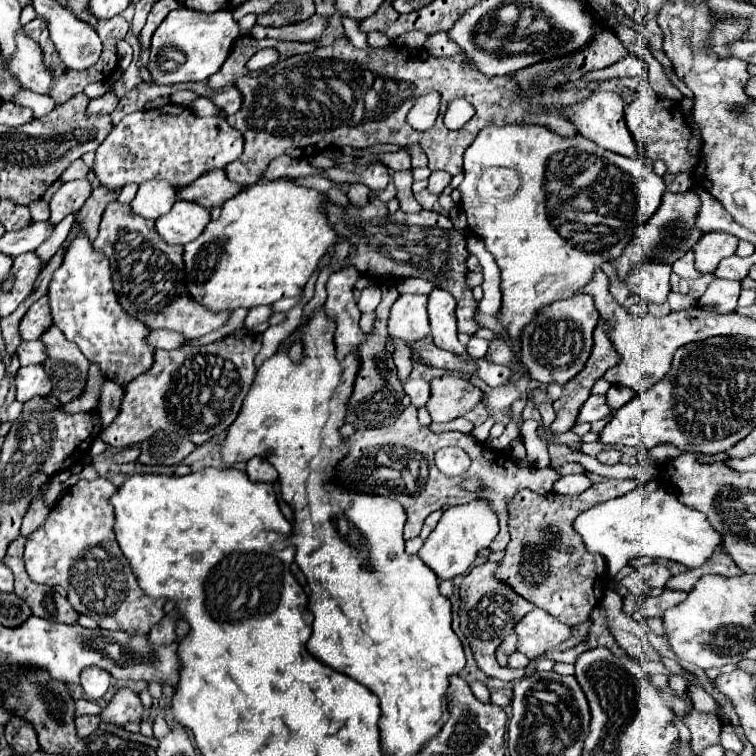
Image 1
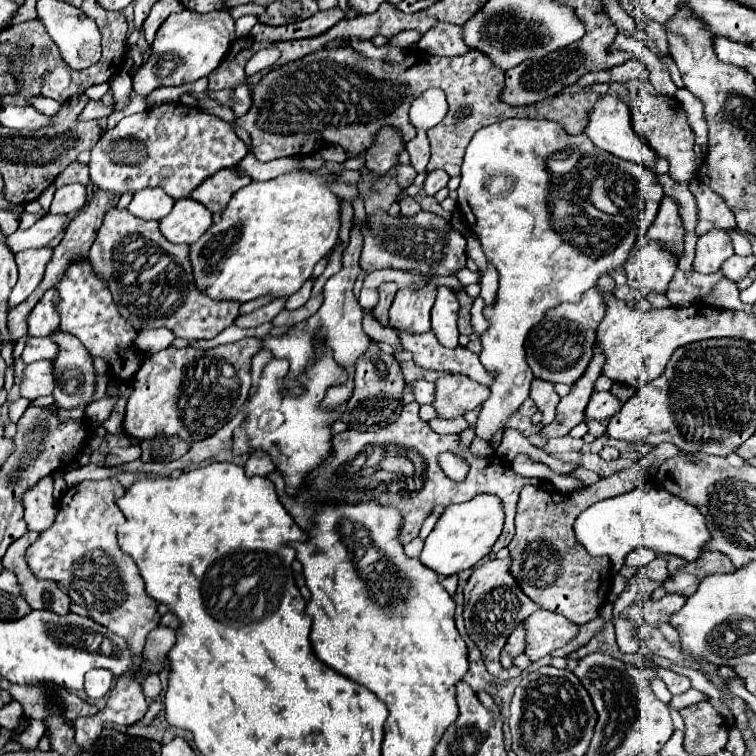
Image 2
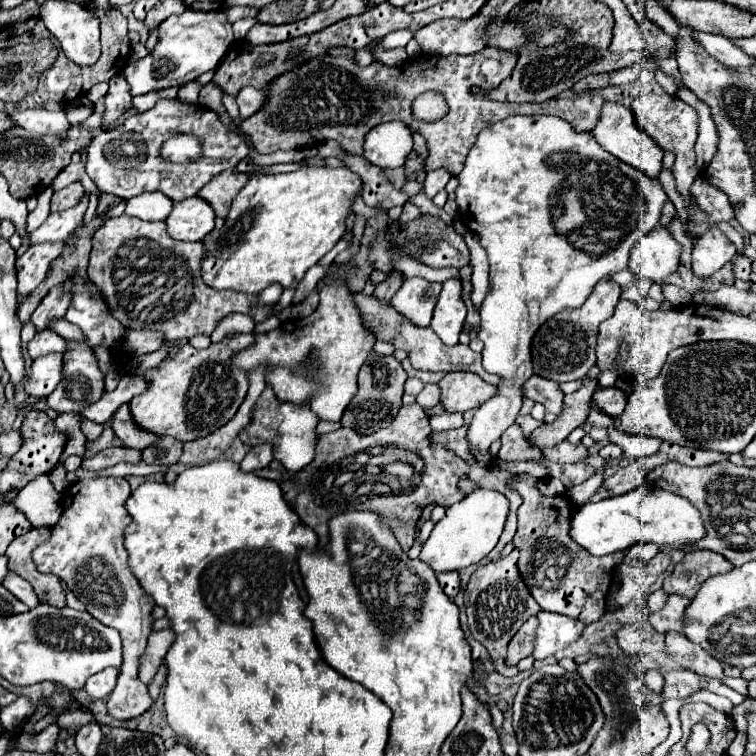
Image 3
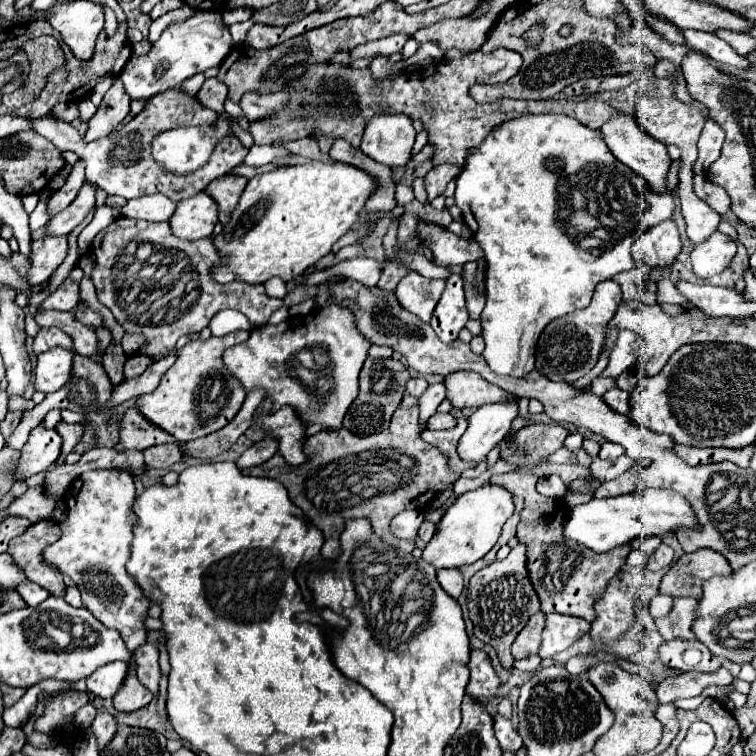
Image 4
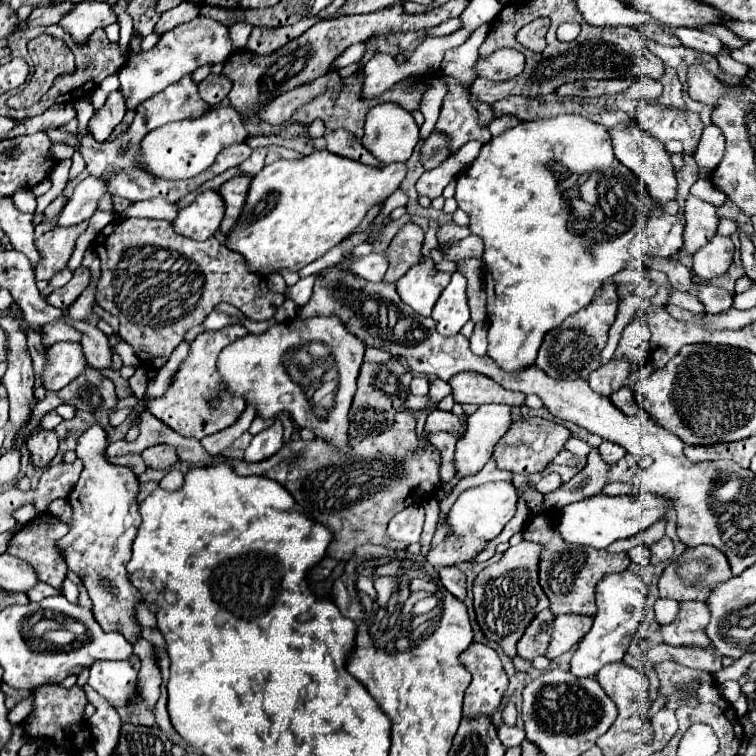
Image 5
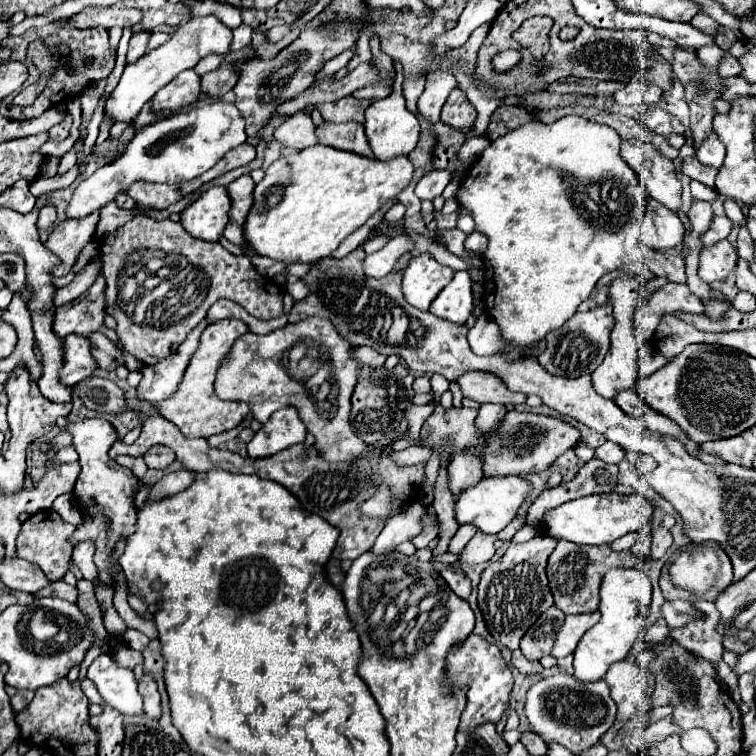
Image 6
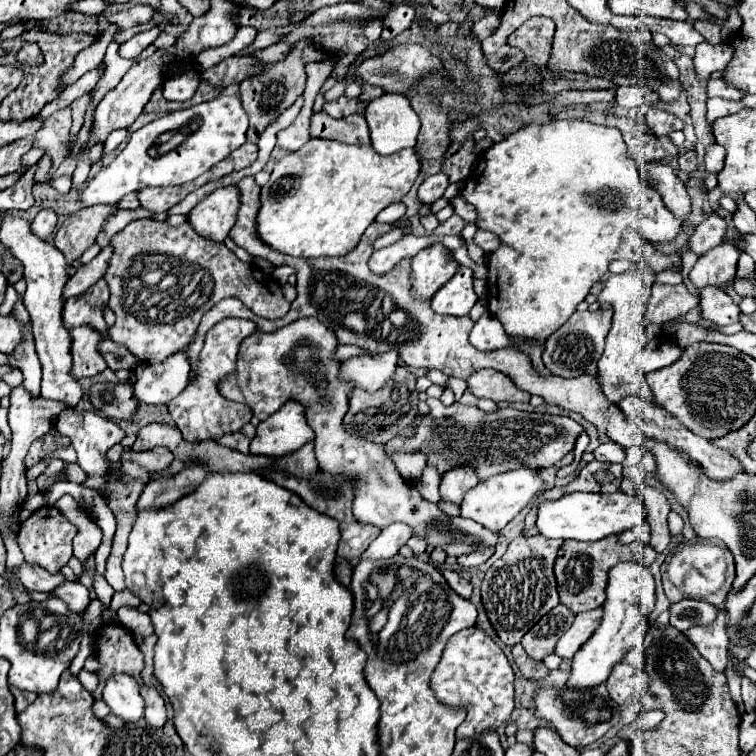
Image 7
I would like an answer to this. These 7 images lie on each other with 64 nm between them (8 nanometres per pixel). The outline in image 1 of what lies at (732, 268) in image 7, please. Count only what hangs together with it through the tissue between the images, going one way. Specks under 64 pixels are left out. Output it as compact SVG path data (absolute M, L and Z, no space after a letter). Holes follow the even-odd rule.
M708 232L694 246L694 268L702 274L712 274L722 258L736 252L738 238L726 232Z

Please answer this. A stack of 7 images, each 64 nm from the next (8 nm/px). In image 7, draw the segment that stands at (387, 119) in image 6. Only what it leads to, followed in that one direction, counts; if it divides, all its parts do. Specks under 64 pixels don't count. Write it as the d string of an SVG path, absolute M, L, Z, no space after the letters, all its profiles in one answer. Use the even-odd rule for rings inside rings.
M382 94L366 106L372 148L380 156L396 154L416 144L420 118L404 94Z

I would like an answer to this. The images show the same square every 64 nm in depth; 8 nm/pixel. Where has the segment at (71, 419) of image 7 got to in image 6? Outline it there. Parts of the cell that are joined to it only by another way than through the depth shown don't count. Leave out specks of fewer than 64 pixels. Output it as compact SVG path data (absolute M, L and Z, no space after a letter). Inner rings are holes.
M60 417L56 420L56 426L60 428L68 428L74 436L74 450L80 456L80 464L82 464L82 472L80 478L76 482L74 488L74 498L76 504L80 508L80 514L84 518L84 522L76 528L76 532L70 536L72 546L76 546L78 542L84 540L92 540L96 546L94 552L94 564L98 568L98 582L112 586L116 582L116 576L122 572L118 564L110 562L112 550L116 546L118 540L126 540L130 534L134 534L136 530L136 506L134 506L134 496L138 492L138 478L134 478L134 474L122 466L118 466L110 456L108 450L110 446L116 442L116 430L112 428L112 424L108 424L102 418L88 418L88 420L80 420L76 424L68 424L67 417Z

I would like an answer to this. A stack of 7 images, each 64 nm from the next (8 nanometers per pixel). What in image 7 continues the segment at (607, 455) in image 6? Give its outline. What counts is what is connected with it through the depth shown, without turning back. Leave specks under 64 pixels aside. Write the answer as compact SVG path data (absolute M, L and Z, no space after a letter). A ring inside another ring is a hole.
M606 442L594 450L594 456L600 462L622 462L626 458L626 450L620 444Z

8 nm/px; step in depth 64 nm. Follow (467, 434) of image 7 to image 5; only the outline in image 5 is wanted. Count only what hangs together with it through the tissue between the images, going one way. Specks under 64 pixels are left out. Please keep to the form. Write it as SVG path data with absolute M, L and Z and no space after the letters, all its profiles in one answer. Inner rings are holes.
M434 410L426 420L426 432L464 432L464 424L452 412ZM544 418L520 420L510 426L510 430L508 430L508 434L504 434L504 438L500 438L500 442L496 444L494 458L496 458L496 464L500 470L510 470L514 474L530 476L530 474L542 472L550 464L550 460L564 448L564 444L570 436L572 434L568 428L554 424L550 420L544 420Z

